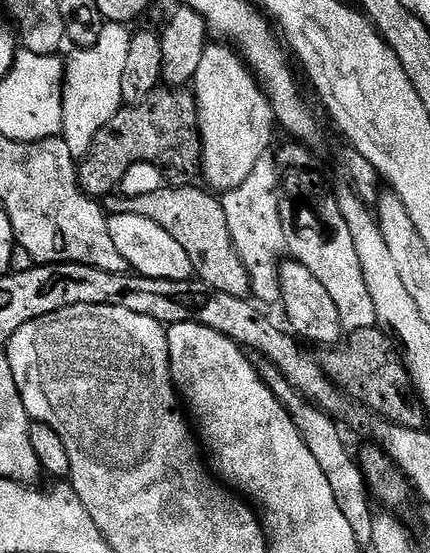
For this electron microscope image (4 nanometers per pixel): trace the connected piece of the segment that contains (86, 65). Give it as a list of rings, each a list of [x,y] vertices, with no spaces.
[[[109,23],[101,32],[101,38],[97,40],[96,45],[92,45],[90,49],[78,48],[77,54],[67,61],[67,76],[63,86],[63,96],[65,98],[65,127],[63,136],[67,147],[71,147],[73,156],[78,159],[84,159],[89,153],[93,141],[99,135],[99,131],[103,127],[107,127],[107,123],[111,123],[111,119],[118,111],[123,108],[121,101],[125,97],[125,89],[127,90],[127,63],[131,59],[131,45],[133,43],[133,33],[130,32],[124,24]]]

